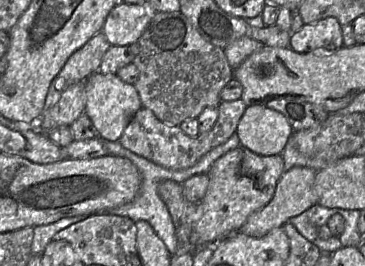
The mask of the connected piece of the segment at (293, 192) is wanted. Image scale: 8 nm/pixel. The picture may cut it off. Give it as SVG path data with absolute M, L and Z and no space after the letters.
M293 167L285 171L277 182L272 199L264 207L250 214L237 232L251 237L263 237L272 229L282 227L290 218L316 205L318 201L314 190L316 173L317 171L309 167Z

